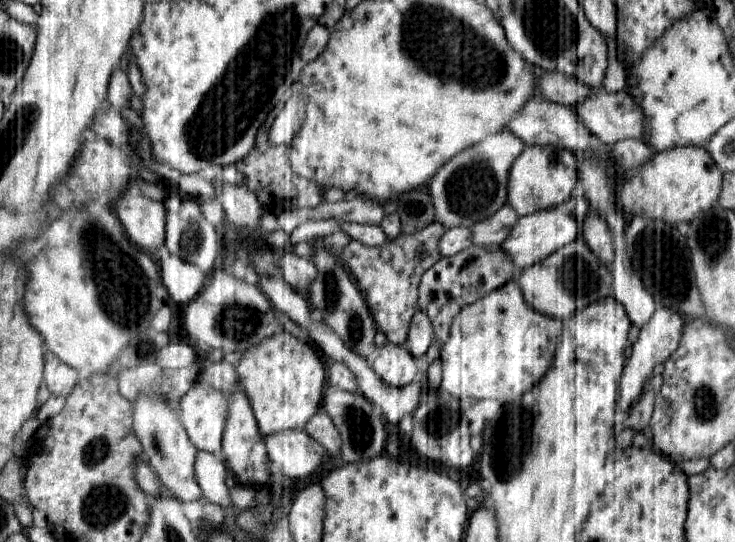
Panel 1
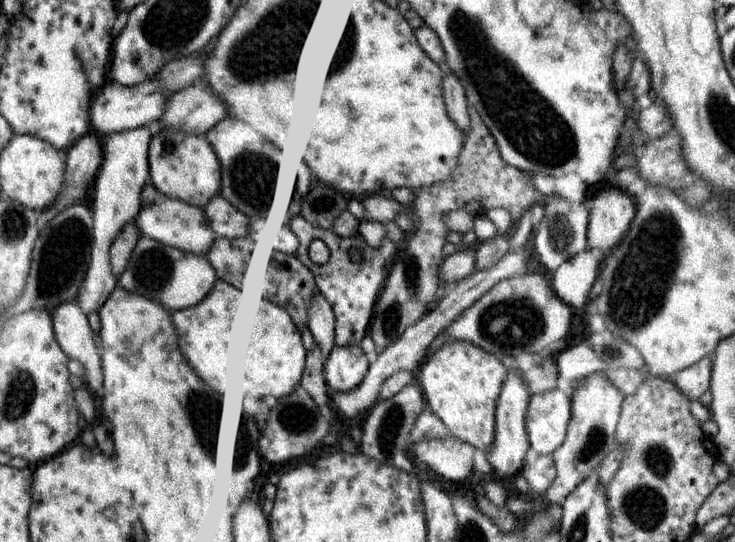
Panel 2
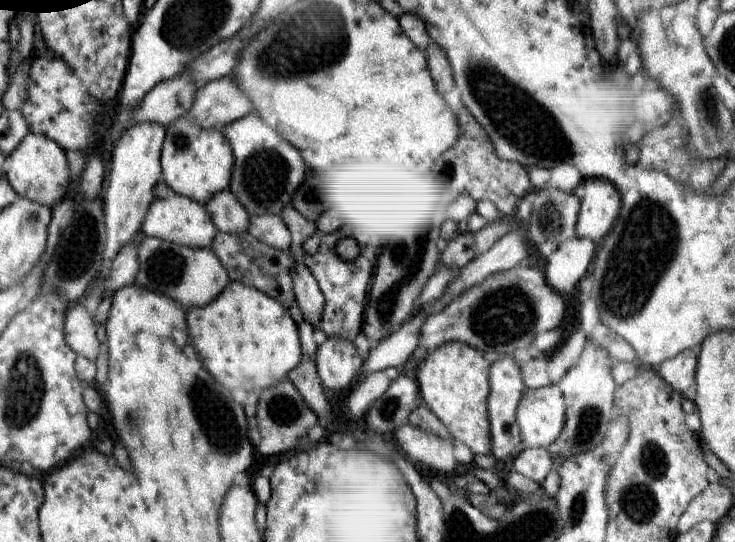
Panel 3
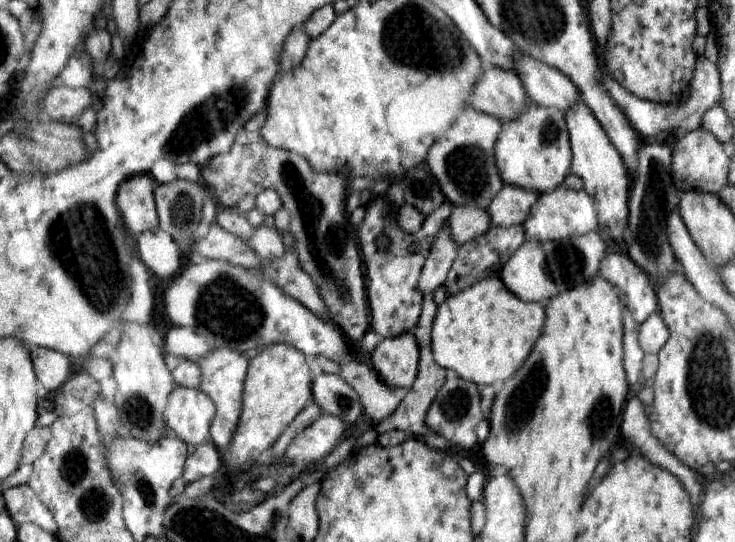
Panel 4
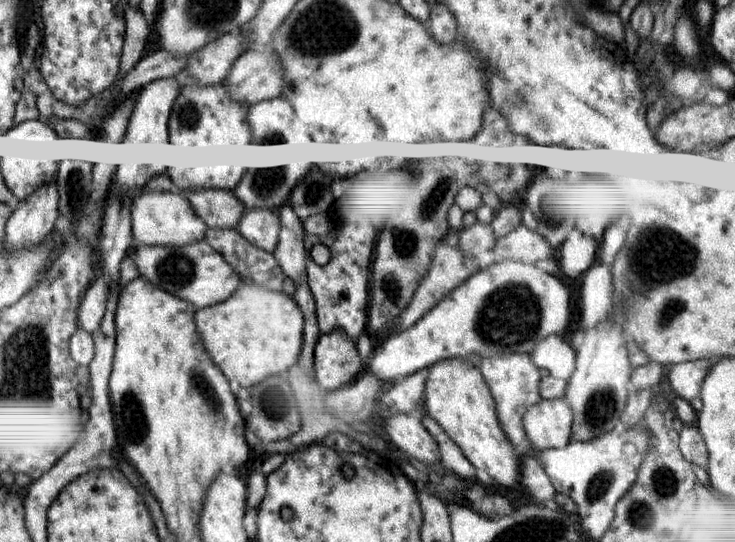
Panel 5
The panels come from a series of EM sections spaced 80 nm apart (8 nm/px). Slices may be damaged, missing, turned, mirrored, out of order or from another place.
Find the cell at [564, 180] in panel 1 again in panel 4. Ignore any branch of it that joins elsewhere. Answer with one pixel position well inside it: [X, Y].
[533, 153]

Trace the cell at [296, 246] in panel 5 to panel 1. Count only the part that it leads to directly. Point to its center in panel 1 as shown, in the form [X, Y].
[419, 338]

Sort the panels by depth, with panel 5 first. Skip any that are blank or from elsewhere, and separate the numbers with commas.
5, 4, 3, 2, 1

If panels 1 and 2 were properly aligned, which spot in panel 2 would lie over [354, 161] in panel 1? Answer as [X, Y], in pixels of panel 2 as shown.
[390, 164]

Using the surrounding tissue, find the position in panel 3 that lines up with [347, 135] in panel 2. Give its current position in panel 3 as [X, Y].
[337, 132]

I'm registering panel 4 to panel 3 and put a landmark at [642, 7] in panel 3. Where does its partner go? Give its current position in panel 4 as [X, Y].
[92, 7]

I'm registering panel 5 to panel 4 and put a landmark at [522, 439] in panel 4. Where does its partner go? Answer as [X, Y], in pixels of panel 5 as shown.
[211, 446]

